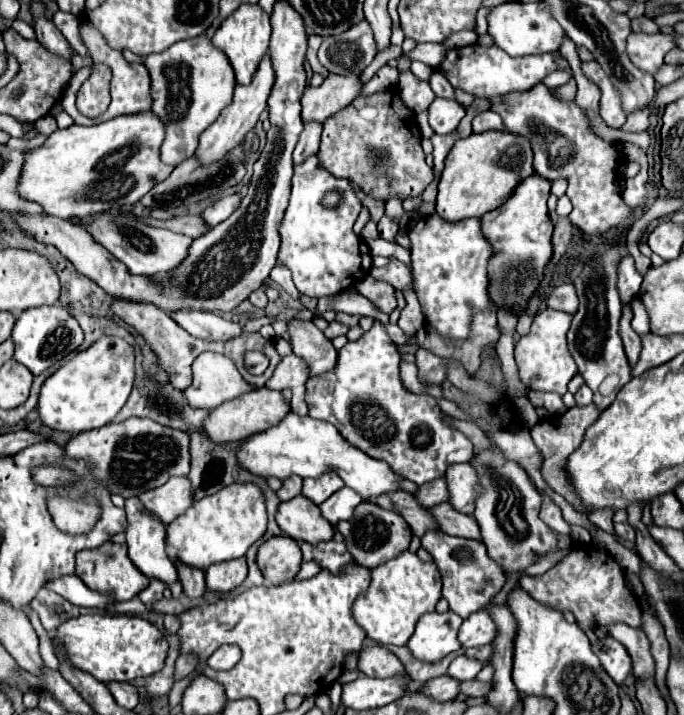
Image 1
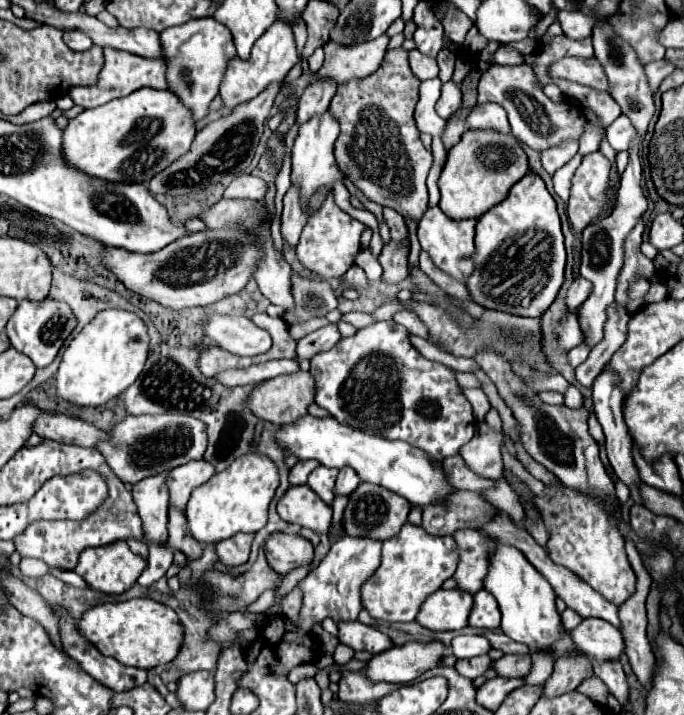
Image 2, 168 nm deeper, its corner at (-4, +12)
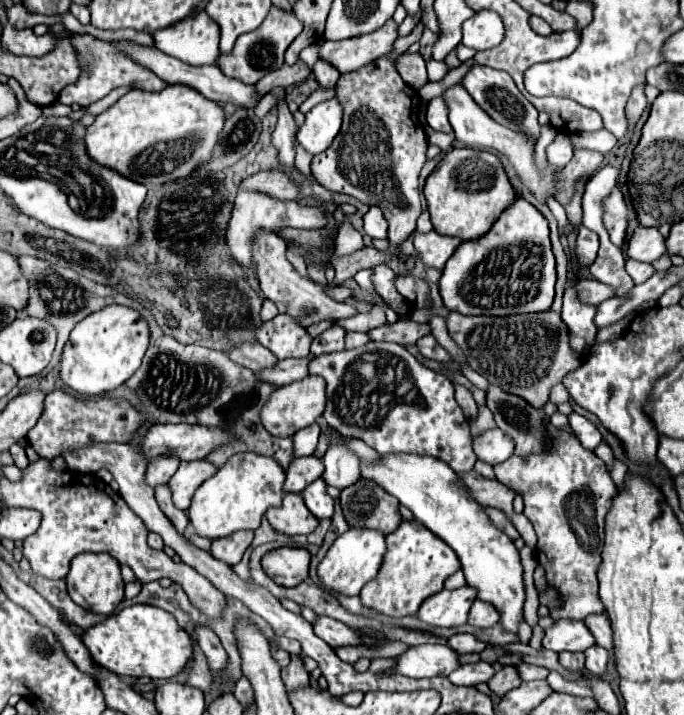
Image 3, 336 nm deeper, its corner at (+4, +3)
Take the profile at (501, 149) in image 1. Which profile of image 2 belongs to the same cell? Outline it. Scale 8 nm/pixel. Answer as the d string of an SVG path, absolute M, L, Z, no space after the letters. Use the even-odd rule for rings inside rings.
M466 130L462 140L448 150L448 160L438 178L440 208L452 220L480 218L492 206L500 204L510 188L528 174L528 160L512 134L490 130Z

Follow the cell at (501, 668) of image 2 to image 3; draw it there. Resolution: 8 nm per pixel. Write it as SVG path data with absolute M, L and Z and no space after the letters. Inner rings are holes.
M518 663L516 665L518 675L522 677L522 681L534 681L534 679L546 679L548 677L548 669L538 667L538 665L528 665L528 663Z

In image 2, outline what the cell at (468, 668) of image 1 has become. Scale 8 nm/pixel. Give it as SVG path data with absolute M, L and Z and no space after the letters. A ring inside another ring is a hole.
M456 636L452 642L452 652L456 658L474 658L480 654L488 654L490 642L484 636Z

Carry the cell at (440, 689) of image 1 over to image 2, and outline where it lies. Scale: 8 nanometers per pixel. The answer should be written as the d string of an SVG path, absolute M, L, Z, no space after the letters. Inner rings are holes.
M474 656L474 658L470 658L470 660L458 660L456 662L456 670L462 674L462 676L466 676L466 678L478 678L478 676L482 676L488 668L490 668L490 664L492 664L492 660L490 660L490 656Z

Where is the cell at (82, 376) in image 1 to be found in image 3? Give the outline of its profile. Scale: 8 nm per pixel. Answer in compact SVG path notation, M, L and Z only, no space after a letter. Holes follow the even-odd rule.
M108 305L82 319L70 333L62 351L60 379L80 397L98 397L114 391L130 379L142 363L148 347L148 323L130 307Z

